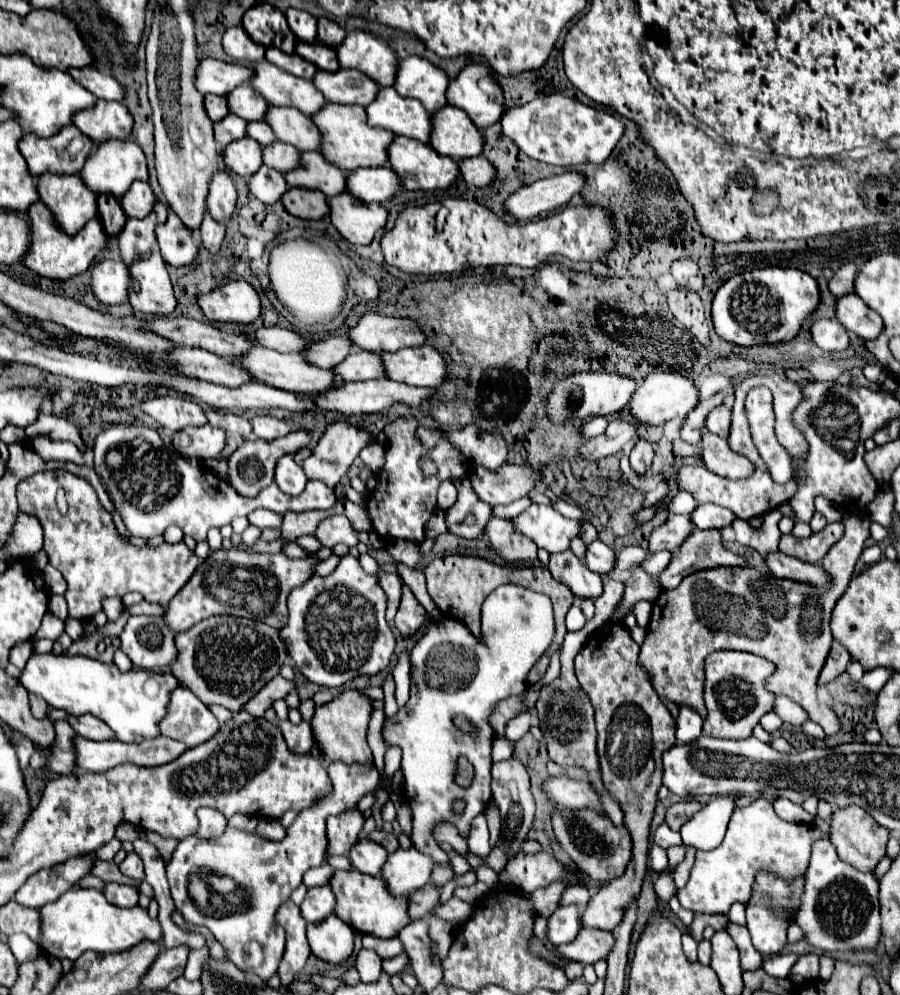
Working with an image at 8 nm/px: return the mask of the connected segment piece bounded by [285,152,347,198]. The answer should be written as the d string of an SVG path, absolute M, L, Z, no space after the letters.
M303 152L299 168L285 174L285 180L289 186L321 190L327 198L331 198L345 190L343 184L347 174L341 168L335 168L335 164L327 164L321 152Z

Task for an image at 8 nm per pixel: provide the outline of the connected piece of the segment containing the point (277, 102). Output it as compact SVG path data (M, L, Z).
M267 60L255 66L255 78L251 80L251 86L271 106L293 106L307 116L313 116L325 104L323 94L313 82L283 72Z

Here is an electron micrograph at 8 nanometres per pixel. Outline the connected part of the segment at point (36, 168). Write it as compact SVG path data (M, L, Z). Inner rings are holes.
M67 126L51 138L25 134L19 142L19 150L25 156L33 176L41 176L45 172L77 174L83 168L87 154L95 152L95 148L97 144L89 136L83 136L83 132L75 126ZM73 140L79 142L79 152L71 158Z

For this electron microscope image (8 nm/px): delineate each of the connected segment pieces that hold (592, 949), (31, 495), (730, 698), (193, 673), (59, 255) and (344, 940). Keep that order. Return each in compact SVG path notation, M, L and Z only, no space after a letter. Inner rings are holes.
M583 928L583 930L579 930L579 936L571 944L561 944L561 946L557 946L557 950L565 960L593 964L595 960L607 956L607 952L613 946L613 940L615 938L611 932Z
M67 470L37 472L35 476L21 480L17 486L17 502L21 512L37 516L43 526L43 550L49 554L51 566L63 574L69 586L65 598L71 618L89 620L103 612L105 598L123 598L127 592L139 592L147 602L167 606L199 564L197 556L185 546L185 542L165 542L159 548L137 548L129 542L121 542L111 514L99 504L91 484ZM59 490L65 492L69 504L67 514L57 510Z
M717 650L705 660L705 704L707 720L703 724L705 736L723 740L743 740L751 736L751 730L759 718L773 710L775 694L767 692L765 682L775 672L775 664L755 656L751 652Z
M229 614L205 618L187 632L179 632L175 644L179 658L171 664L171 670L181 680L181 686L187 686L203 704L219 704L233 714L243 710L243 704L279 674L287 658L287 646L279 630Z
M41 200L29 208L29 214L33 218L33 222L31 222L31 248L29 248L29 254L23 258L23 264L43 278L69 280L71 276L85 272L95 262L99 252L105 252L109 246L109 236L103 228L99 216L89 220L85 224L85 228L81 232L77 232L75 236L67 236L55 224L55 216L51 216L51 210Z
M335 914L327 916L327 920L319 924L307 926L307 940L311 946L311 952L325 960L325 962L343 962L353 952L353 928L339 920Z

